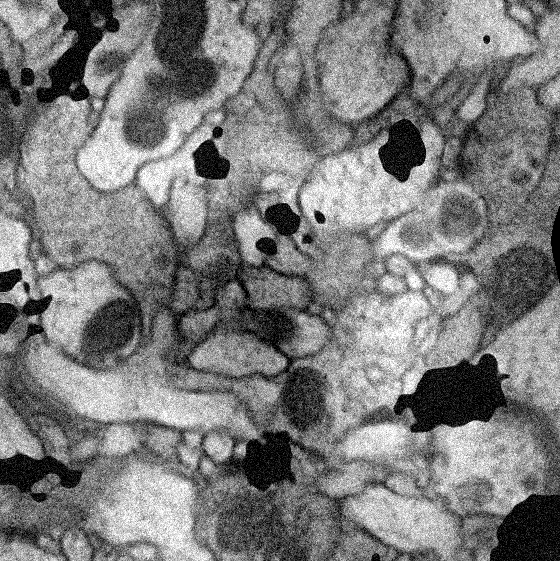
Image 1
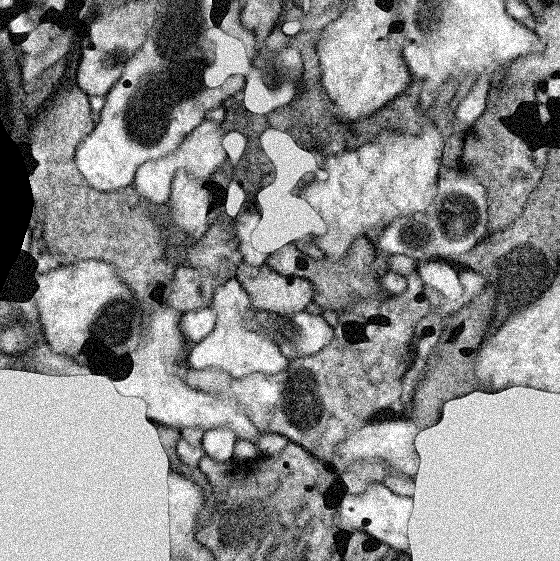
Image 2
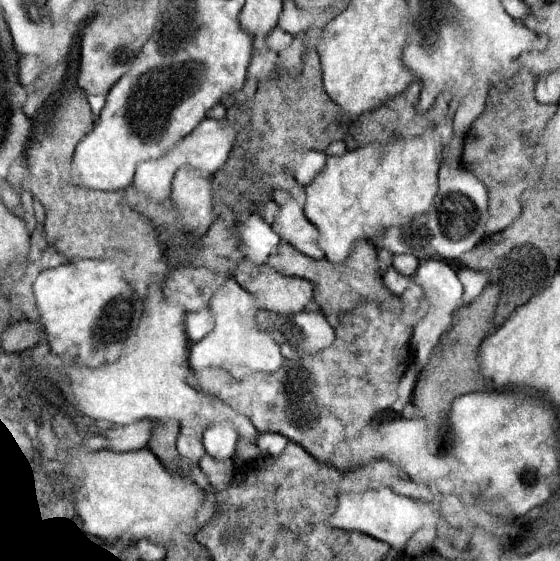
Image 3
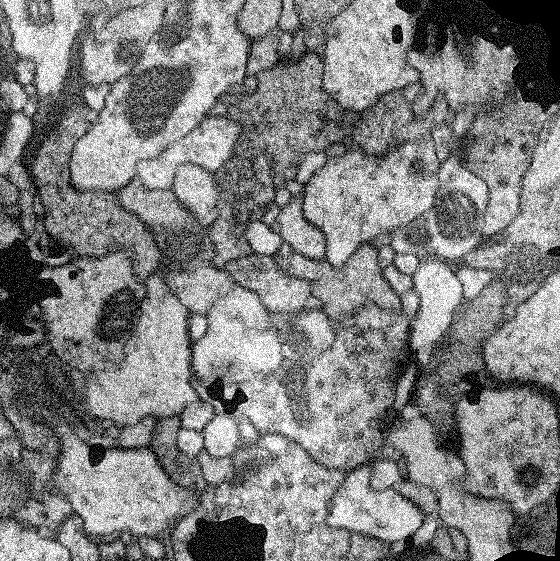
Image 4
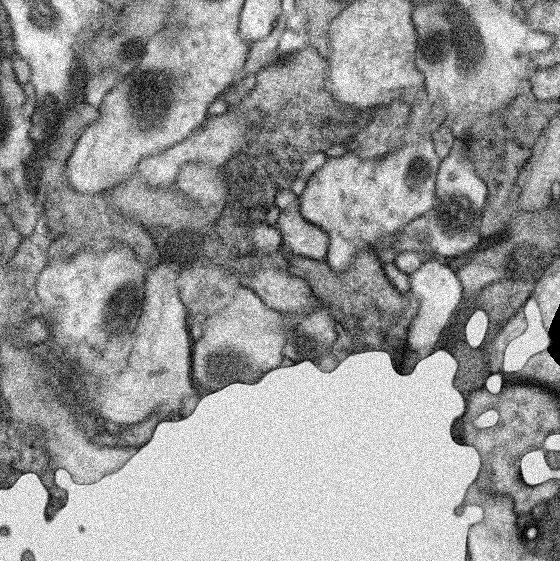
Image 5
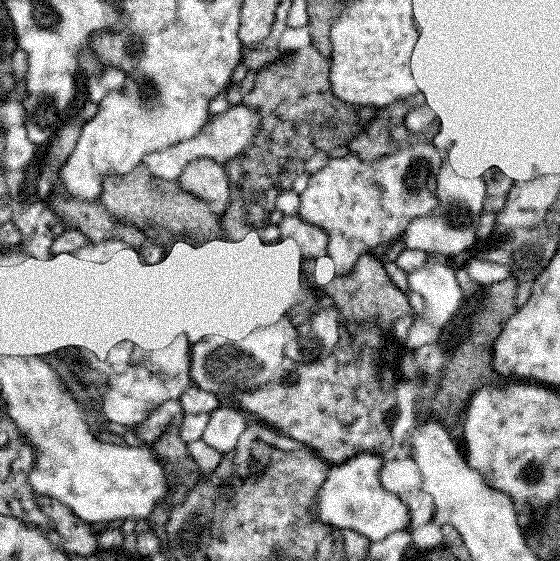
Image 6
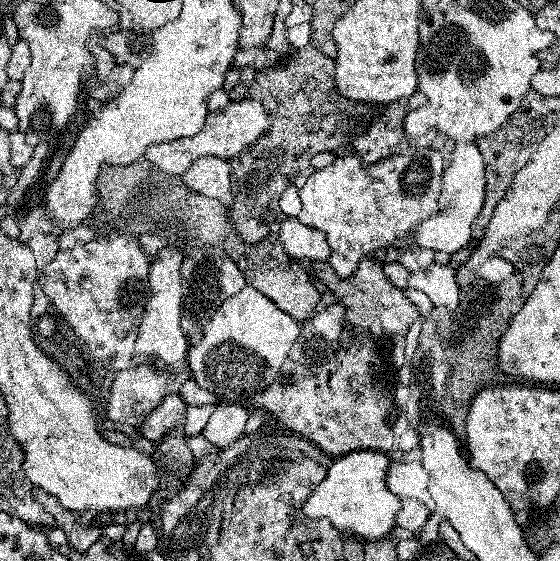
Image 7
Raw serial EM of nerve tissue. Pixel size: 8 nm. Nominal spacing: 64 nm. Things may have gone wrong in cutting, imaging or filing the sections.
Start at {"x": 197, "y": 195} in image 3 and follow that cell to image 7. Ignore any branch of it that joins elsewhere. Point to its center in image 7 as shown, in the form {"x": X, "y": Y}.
{"x": 210, "y": 176}

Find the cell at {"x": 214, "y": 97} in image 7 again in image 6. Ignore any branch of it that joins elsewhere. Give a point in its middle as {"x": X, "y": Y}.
{"x": 219, "y": 106}

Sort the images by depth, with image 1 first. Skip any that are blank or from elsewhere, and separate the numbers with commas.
1, 2, 3, 4, 5, 6, 7

